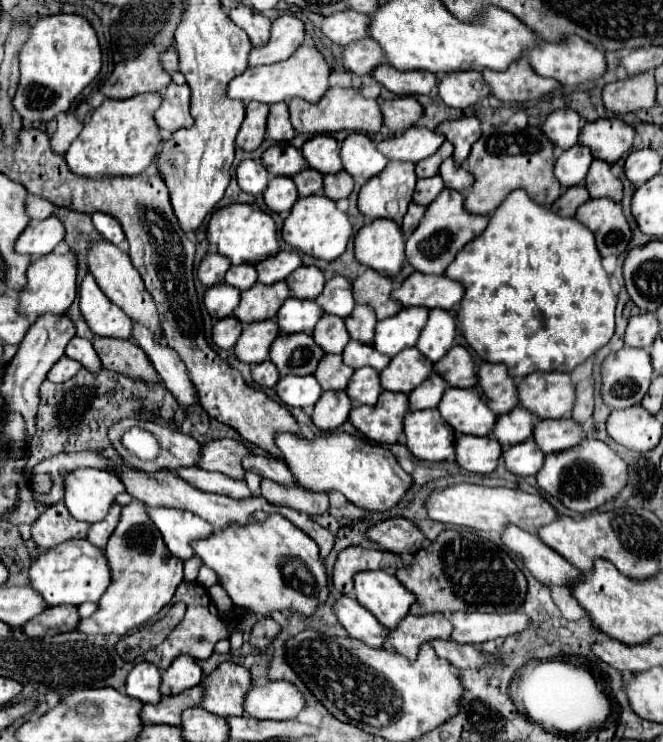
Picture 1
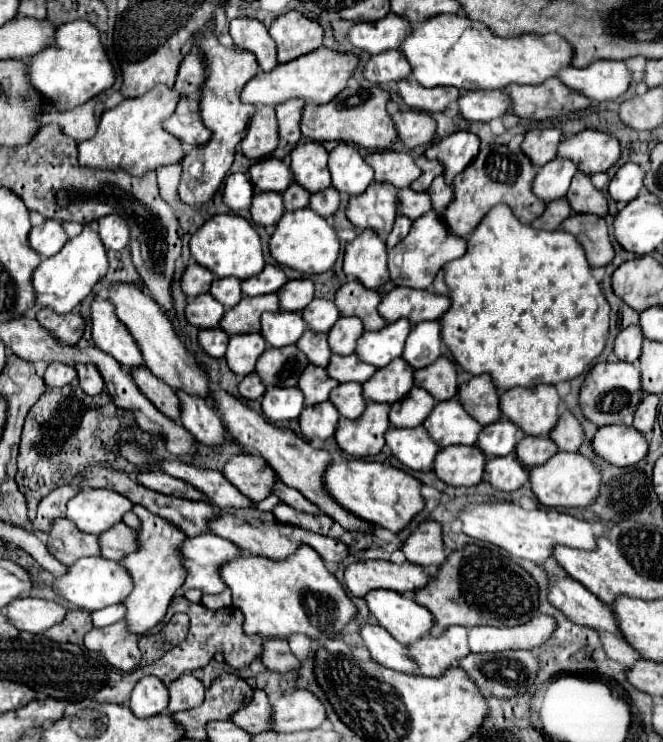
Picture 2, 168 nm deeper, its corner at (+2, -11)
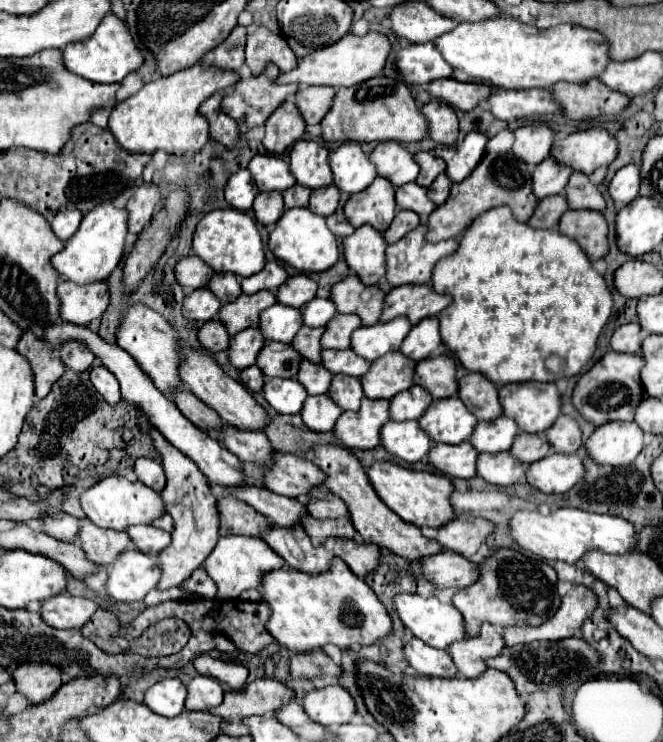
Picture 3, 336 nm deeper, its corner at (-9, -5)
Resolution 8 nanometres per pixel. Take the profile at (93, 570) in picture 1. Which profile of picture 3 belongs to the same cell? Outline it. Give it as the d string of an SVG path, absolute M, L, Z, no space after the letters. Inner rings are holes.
M128 549L110 567L108 595L114 601L142 601L158 585L160 573L156 559L138 549Z

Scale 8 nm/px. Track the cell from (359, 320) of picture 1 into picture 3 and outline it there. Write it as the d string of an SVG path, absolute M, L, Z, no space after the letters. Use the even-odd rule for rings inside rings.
M338 313L332 317L332 321L328 321L320 343L324 349L348 349L350 347L350 335L358 327L360 327L360 317Z

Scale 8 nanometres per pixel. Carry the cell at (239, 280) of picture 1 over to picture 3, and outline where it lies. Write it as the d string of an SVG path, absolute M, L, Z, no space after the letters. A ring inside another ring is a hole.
M214 273L208 283L208 289L218 297L220 303L230 303L242 293L240 279L232 273Z

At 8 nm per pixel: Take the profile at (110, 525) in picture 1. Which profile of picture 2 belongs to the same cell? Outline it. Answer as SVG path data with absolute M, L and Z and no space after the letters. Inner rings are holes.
M117 523L99 535L99 547L101 547L101 555L105 559L119 561L121 557L125 557L137 549L135 531L131 527L127 527L125 523Z

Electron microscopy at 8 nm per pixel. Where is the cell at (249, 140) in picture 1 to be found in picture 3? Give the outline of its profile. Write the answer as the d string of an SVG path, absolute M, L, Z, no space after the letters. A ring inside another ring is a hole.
M286 99L264 125L264 147L268 153L274 155L282 155L292 143L302 139L302 135L306 133L306 121L300 115L294 99Z

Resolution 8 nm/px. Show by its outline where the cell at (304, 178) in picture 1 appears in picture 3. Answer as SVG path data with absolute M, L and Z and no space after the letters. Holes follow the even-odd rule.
M292 185L286 191L282 191L284 197L284 207L292 209L292 207L308 207L308 197L310 197L310 189L302 187L302 185Z

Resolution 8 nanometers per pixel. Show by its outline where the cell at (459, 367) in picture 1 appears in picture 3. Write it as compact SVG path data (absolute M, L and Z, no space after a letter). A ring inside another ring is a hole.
M446 355L428 357L416 365L414 383L424 387L432 399L446 399L456 395L456 367Z

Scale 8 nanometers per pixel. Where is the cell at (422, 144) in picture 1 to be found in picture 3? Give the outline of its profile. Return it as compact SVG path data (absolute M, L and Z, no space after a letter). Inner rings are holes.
M396 141L378 143L378 147L370 153L370 159L376 167L378 177L388 179L394 187L416 181L418 171L420 171L416 161L412 159L412 153L408 153Z

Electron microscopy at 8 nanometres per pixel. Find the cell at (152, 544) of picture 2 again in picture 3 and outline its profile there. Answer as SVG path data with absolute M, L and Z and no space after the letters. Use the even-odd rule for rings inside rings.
M136 409L138 413L138 421L140 421L140 431L146 433L154 445L154 449L158 451L158 455L162 457L162 465L164 465L164 473L166 473L166 487L160 493L164 503L166 503L166 511L172 515L174 519L174 531L172 531L172 543L170 547L166 547L160 553L160 569L162 569L162 579L158 583L158 589L170 589L170 587L178 587L184 579L188 579L192 575L194 569L198 569L208 553L212 553L212 549L218 543L218 527L220 527L220 517L218 517L218 499L214 497L214 493L210 491L210 485L206 481L206 477L202 475L202 471L196 467L194 461L190 461L186 455L182 455L174 445L170 445L166 441L166 437L154 429L154 425L148 421L148 417Z

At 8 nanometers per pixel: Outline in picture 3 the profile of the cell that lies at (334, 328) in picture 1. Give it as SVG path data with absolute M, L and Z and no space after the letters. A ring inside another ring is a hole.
M302 327L300 333L296 333L296 337L294 337L294 341L292 341L292 347L294 347L304 359L308 359L308 361L312 361L312 363L318 363L318 361L320 361L320 351L322 351L322 347L320 347L320 337L322 337L322 333L324 333L324 327L316 327L316 329L312 329L312 327Z

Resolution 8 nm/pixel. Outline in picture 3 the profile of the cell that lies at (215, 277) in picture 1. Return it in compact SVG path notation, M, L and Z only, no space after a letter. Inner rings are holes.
M188 255L184 259L180 259L174 267L174 277L176 281L184 287L184 289L200 289L206 287L210 277L212 277L212 269L196 255Z

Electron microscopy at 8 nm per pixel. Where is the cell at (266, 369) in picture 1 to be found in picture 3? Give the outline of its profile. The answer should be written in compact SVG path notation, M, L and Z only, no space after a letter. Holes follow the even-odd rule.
M256 365L242 369L242 371L240 371L240 379L242 379L242 383L244 383L250 391L260 391L262 385L264 385L264 375L260 373L260 369L258 369Z

